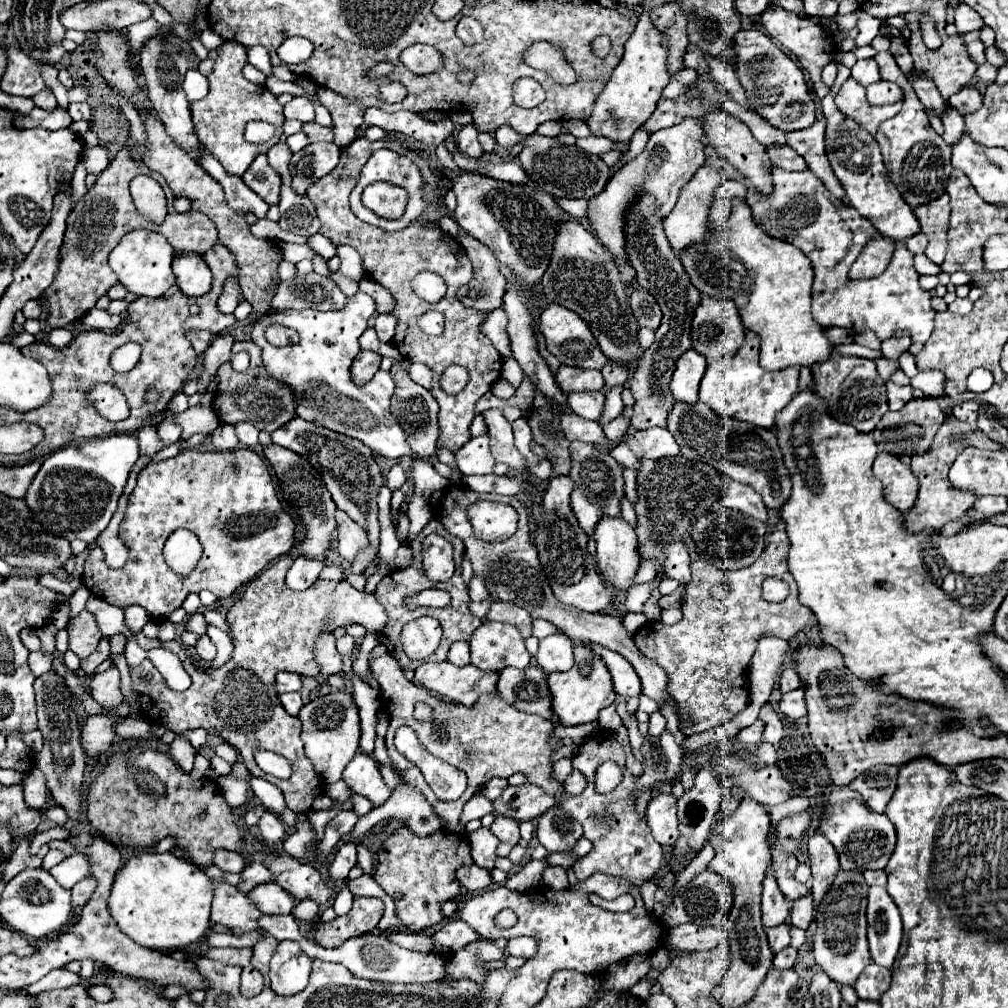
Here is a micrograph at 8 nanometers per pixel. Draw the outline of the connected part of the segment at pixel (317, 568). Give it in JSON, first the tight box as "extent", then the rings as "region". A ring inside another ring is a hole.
{"extent":[286,557,324,591],"region":[[[296,557],[294,565],[286,573],[286,585],[294,591],[304,591],[318,579],[322,567],[324,567],[324,563],[318,561],[318,559]]]}

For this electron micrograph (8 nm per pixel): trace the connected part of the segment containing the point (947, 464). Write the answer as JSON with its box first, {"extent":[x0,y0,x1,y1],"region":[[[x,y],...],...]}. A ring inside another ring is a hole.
{"extent":[906,421,1000,531],"region":[[[950,421],[948,423],[944,423],[940,429],[938,429],[938,433],[936,433],[936,437],[934,437],[934,441],[932,441],[932,445],[930,445],[930,449],[926,451],[926,453],[922,453],[922,455],[918,455],[918,457],[912,457],[912,469],[914,469],[914,473],[918,475],[918,479],[920,479],[920,493],[918,493],[918,501],[916,501],[916,507],[914,509],[910,509],[908,513],[906,513],[906,527],[910,529],[910,531],[922,531],[922,529],[930,529],[930,527],[934,527],[934,529],[942,529],[948,521],[958,521],[958,519],[962,519],[964,515],[966,515],[966,511],[974,505],[974,501],[978,499],[978,495],[974,493],[974,491],[960,491],[960,489],[954,489],[952,487],[952,483],[950,483],[950,479],[948,479],[948,471],[950,471],[950,467],[952,467],[952,463],[954,463],[954,459],[960,455],[960,451],[964,449],[964,447],[978,447],[978,449],[1000,449],[1000,445],[998,443],[994,443],[992,439],[988,439],[984,433],[980,433],[980,431],[966,431],[964,433],[964,439],[960,439],[960,441],[950,441]]]}

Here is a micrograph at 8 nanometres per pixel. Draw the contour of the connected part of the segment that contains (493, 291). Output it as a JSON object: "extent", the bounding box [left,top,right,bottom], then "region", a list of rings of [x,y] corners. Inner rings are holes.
{"extent":[458,235,508,311],"region":[[[460,235],[458,243],[464,247],[466,255],[472,261],[474,277],[468,285],[478,291],[478,311],[500,309],[508,281],[498,271],[498,259],[494,259],[494,253],[484,249],[480,241],[470,239],[468,235]]]}

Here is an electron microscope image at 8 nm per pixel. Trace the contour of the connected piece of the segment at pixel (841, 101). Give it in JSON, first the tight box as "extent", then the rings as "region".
{"extent":[836,77,902,133],"region":[[[849,77],[840,87],[840,91],[836,95],[836,103],[846,113],[846,116],[856,119],[866,131],[876,133],[876,129],[882,121],[899,113],[902,103],[872,106],[867,101],[865,93],[865,88],[855,79]]]}

